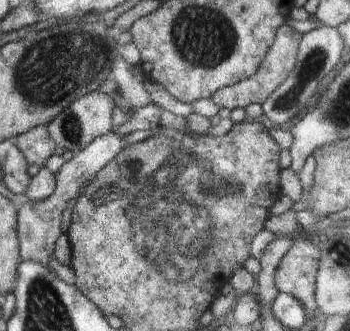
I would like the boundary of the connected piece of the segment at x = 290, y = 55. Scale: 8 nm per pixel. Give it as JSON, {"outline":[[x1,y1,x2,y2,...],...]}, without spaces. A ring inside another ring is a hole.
{"outline":[[287,24,280,25,276,30,276,37,274,43,270,46,267,51,266,57,264,58,263,64,260,65,260,69,256,71,252,77,243,79,236,83,236,85,224,86,218,89,212,97,209,97,216,103,221,109,222,107,232,111,237,107,246,107,250,103,260,103,262,105,268,95,272,93,292,73,294,69,294,63,296,63,296,55,298,55,300,40,303,34,294,31,292,27,288,27]]}

